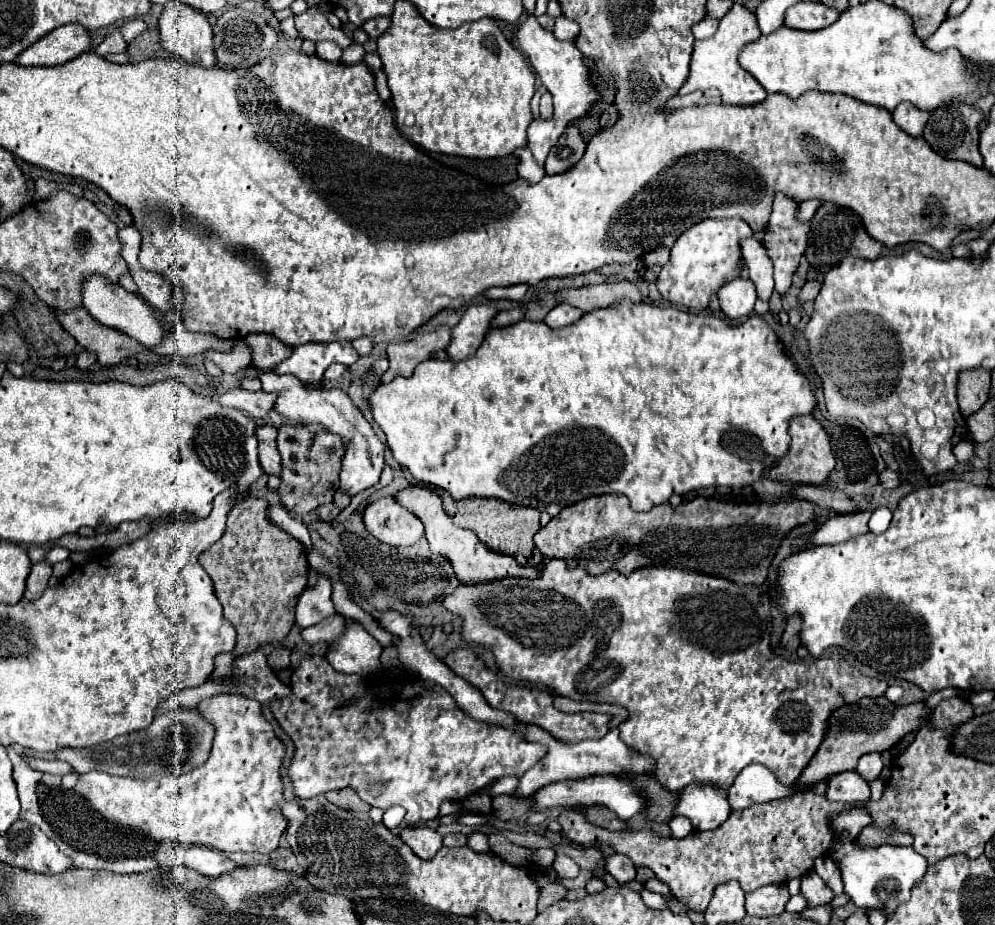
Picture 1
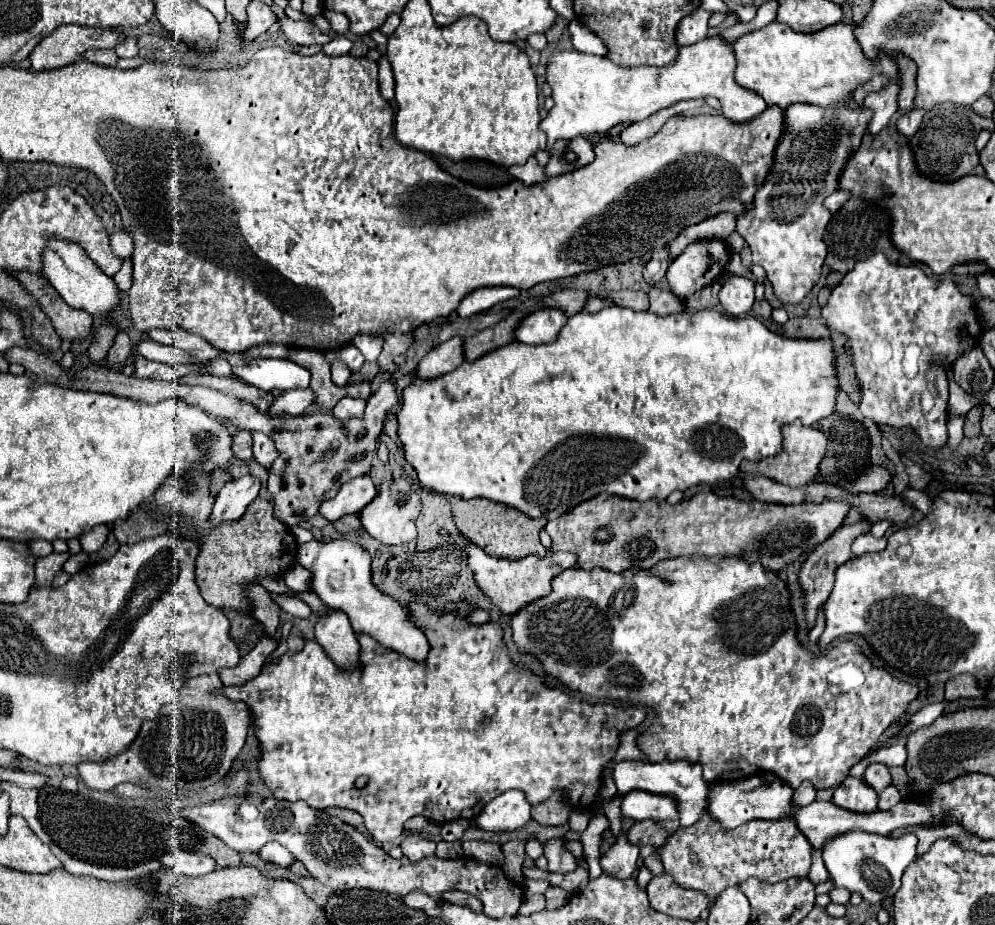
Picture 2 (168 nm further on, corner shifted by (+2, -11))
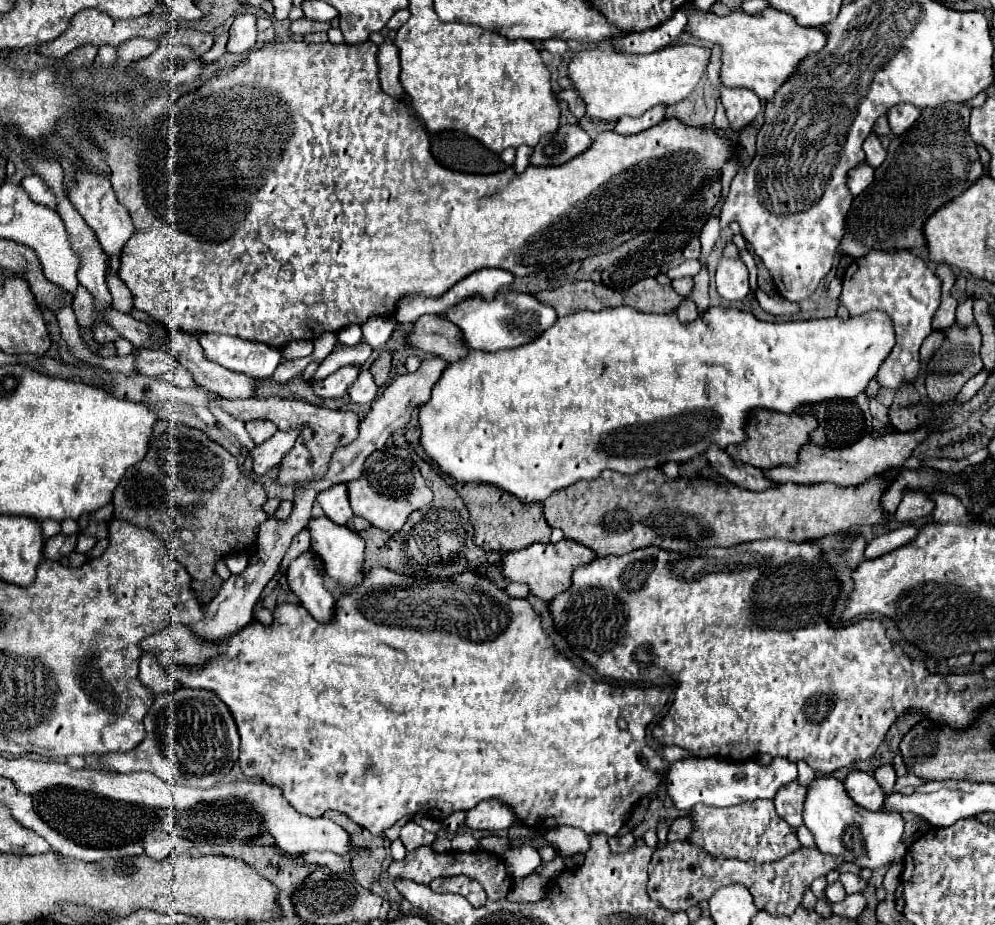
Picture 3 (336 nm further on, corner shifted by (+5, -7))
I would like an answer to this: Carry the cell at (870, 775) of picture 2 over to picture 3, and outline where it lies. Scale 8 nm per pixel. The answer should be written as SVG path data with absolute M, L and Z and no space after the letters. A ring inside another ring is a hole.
M891 764L879 766L879 768L873 772L873 776L875 776L875 780L881 784L881 788L885 790L885 794L889 794L891 788L893 788L893 784L895 784L895 778L897 778L893 766L891 766Z

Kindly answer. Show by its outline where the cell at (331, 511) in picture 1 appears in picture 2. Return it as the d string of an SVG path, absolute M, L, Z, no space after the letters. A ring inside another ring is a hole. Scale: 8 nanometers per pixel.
M352 514L352 516L344 516L344 518L340 518L338 522L334 522L334 526L336 526L338 532L342 532L342 534L350 534L350 532L358 532L358 530L362 528L362 522L358 520L356 514Z

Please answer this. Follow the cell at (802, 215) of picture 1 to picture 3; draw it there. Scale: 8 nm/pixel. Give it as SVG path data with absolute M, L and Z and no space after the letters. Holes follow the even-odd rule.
M861 162L855 168L851 168L849 174L847 174L847 184L849 184L847 188L849 188L849 192L853 196L859 196L871 184L873 172L875 172L873 166L869 166L867 162Z

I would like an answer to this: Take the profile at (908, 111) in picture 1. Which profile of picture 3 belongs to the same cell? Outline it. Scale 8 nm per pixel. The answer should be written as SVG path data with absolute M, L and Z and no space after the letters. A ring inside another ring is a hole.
M895 104L889 110L889 126L893 134L901 134L905 132L919 116L921 116L921 108L913 106L913 104Z

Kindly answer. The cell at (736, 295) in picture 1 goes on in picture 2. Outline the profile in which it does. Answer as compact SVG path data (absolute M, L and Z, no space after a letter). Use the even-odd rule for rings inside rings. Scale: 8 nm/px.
M730 276L722 282L720 304L730 316L744 316L754 304L754 282L744 276Z

